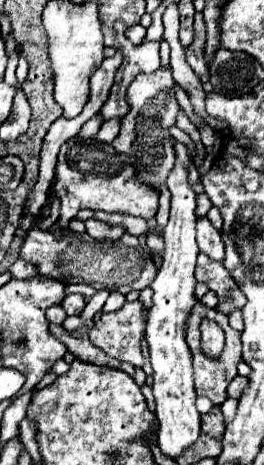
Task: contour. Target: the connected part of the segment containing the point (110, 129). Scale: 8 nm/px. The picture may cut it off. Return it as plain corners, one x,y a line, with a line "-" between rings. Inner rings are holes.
121,118
105,120
103,126
99,128
99,132
97,132
95,138
97,138
99,142
107,142
107,144
111,144
113,138
117,138
117,134
119,134
119,126
121,126

